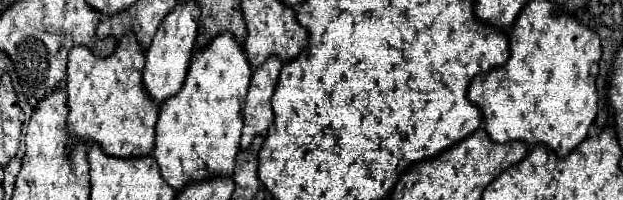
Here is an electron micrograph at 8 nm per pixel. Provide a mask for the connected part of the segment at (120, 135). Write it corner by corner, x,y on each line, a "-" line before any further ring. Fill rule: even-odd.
129,31
117,43
117,49
109,57
97,57
89,47
77,45
69,53
67,61
67,107
69,107
69,133
73,139
83,139
85,143
99,143
105,153
113,157
143,157
153,151
155,145
155,123
159,107
145,93
143,85
143,65
145,51
133,31

